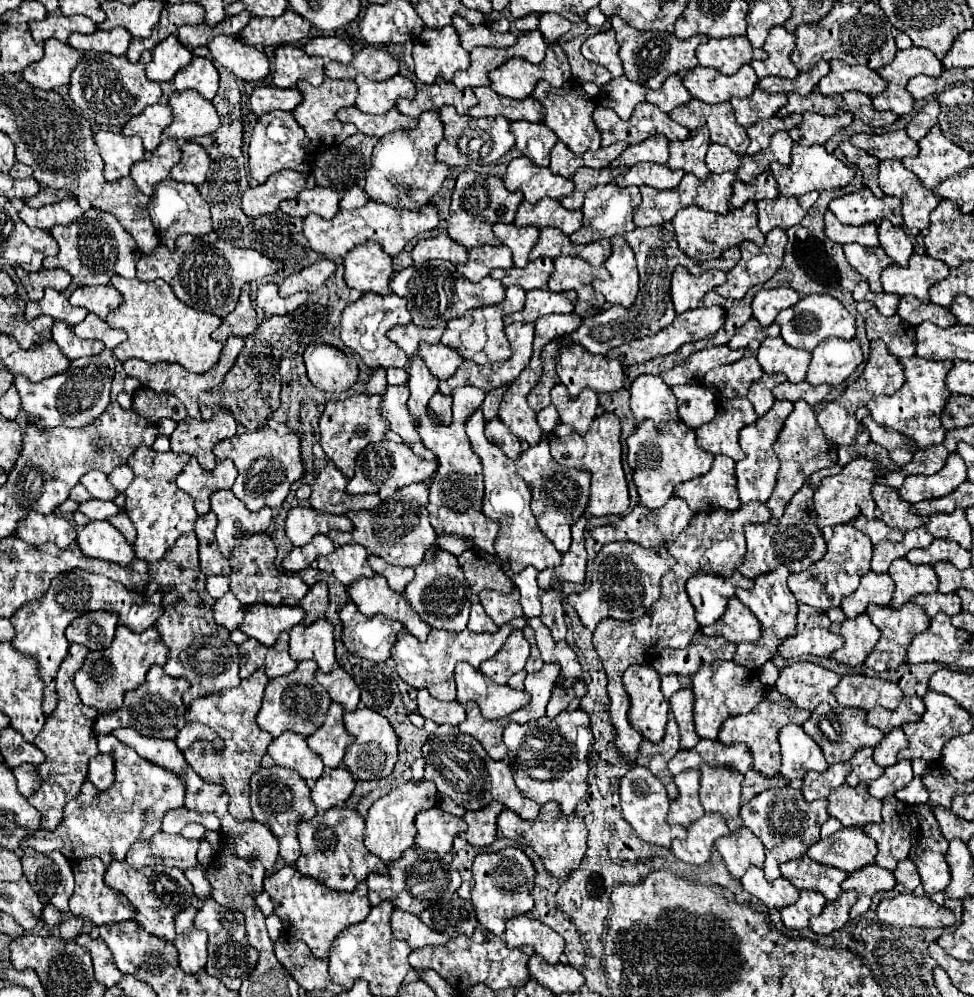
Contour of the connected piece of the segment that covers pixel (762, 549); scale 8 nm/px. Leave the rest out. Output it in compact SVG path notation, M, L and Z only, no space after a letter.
M839 467L833 469L825 469L825 471L817 471L813 473L805 485L797 491L797 495L789 501L789 505L785 507L785 513L781 519L769 519L767 523L755 523L755 525L747 525L745 527L745 539L747 539L747 553L743 557L743 563L739 565L739 573L747 579L755 579L763 573L771 573L775 571L781 563L787 565L787 569L791 573L799 573L803 569L807 569L809 565L817 563L819 559L823 559L825 551L827 551L827 543L823 539L823 533L819 531L817 523L815 523L815 511L811 507L811 499L815 489L819 487L821 479L827 475L835 475L839 471Z

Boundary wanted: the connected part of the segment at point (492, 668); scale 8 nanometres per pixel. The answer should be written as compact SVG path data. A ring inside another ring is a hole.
M513 629L505 641L503 651L499 651L495 657L487 659L479 667L479 671L483 675L487 675L489 679L493 679L495 683L505 685L511 675L523 671L527 659L529 659L529 643L519 629Z

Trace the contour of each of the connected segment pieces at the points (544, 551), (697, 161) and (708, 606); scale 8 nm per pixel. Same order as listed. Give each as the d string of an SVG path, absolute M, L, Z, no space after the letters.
M475 411L471 415L471 421L467 421L467 435L471 439L473 451L483 461L485 497L483 497L481 511L483 511L485 517L499 523L499 535L497 535L497 541L495 541L497 557L501 559L501 563L509 563L509 573L513 573L513 575L523 571L527 565L533 565L537 571L557 567L561 563L561 553L555 551L555 545L537 527L537 519L535 519L535 515L531 513L531 507L529 507L531 491L529 491L527 483L523 483L523 479L517 475L515 463L511 459L507 459L507 455L503 455L499 451L499 447L495 447L483 435L483 427L485 427L483 413Z
M707 129L693 131L685 141L671 141L669 143L669 161L667 167L681 169L685 173L695 173L699 179L707 179L709 169L705 165L705 153L709 147Z
M699 571L687 581L689 599L697 611L699 625L711 625L723 615L727 601L735 595L737 585L731 577Z

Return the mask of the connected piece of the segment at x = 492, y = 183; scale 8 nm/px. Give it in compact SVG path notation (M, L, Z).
M465 171L457 177L457 185L451 195L447 233L455 243L463 245L465 249L473 249L479 245L499 245L499 239L493 235L491 227L495 223L513 223L521 201L523 195L509 193L501 179L497 177L481 179L473 171Z

